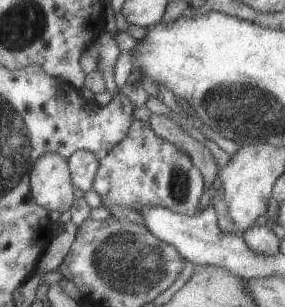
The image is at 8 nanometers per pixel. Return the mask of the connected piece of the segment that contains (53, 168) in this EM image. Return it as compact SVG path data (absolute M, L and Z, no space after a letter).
M47 153L37 161L32 176L34 195L44 207L61 213L74 207L77 185L69 158Z

